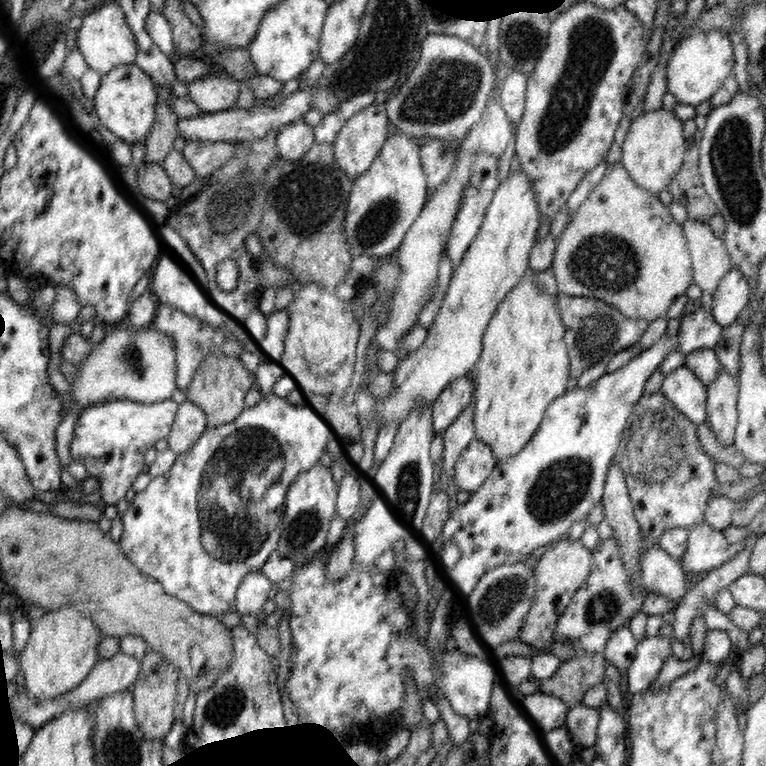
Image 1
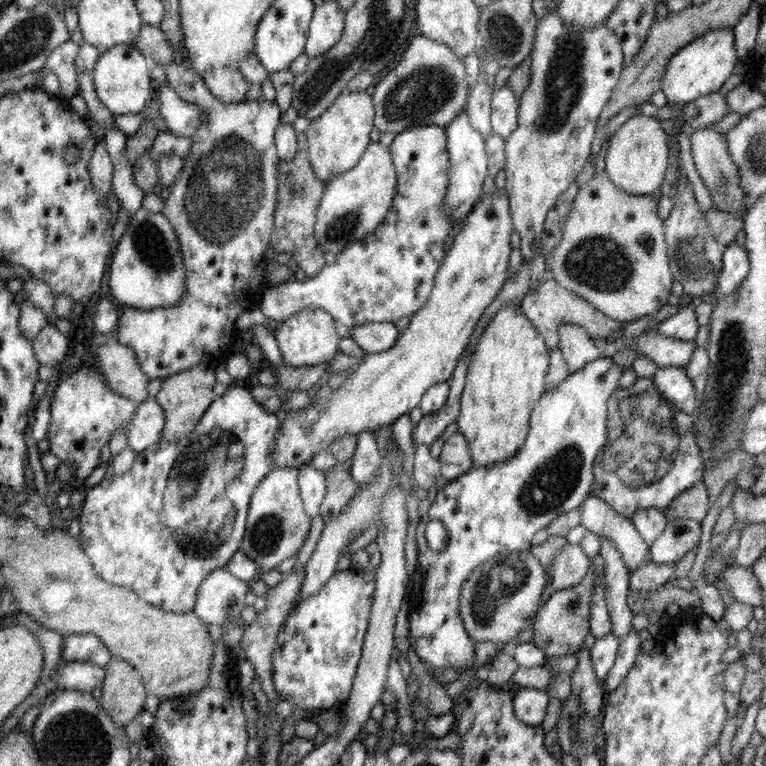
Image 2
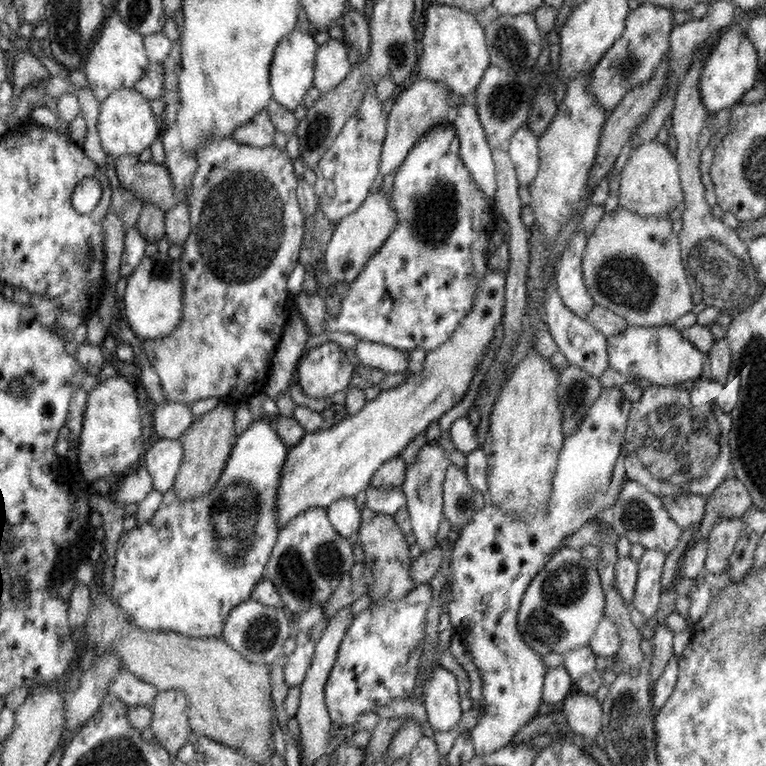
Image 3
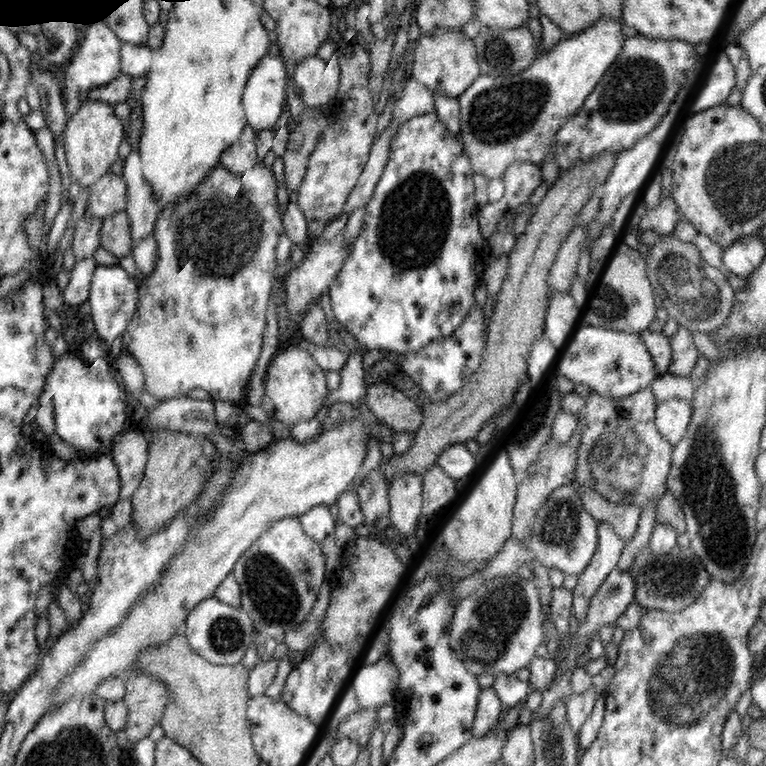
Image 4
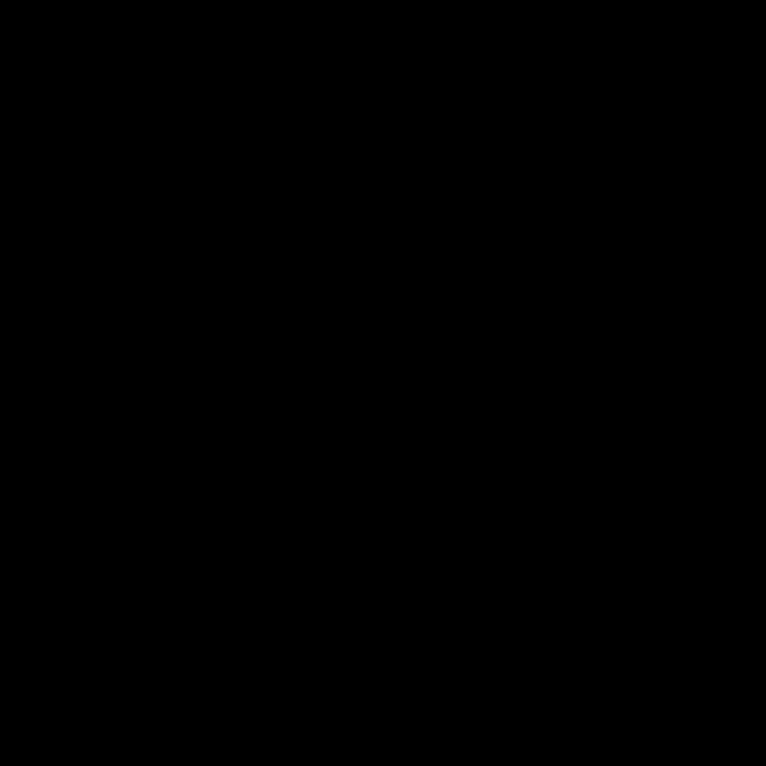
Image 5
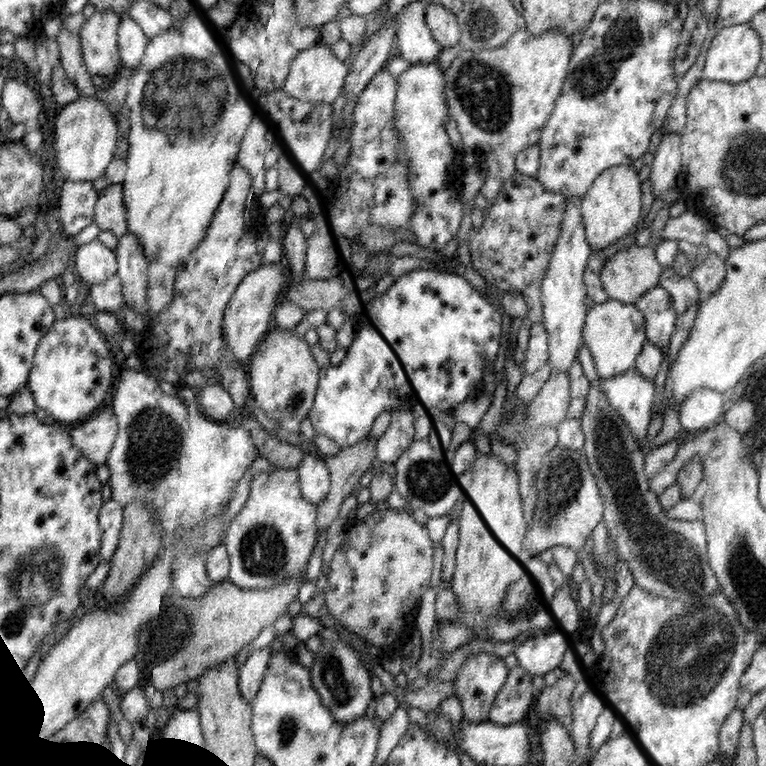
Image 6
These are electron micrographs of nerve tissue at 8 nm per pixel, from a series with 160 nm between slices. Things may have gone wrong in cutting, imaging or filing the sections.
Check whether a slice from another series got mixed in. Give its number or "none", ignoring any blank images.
none

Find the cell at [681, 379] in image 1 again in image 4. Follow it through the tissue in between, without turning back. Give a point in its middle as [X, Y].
[674, 417]

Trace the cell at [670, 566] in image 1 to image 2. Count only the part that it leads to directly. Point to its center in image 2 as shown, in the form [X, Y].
[597, 516]

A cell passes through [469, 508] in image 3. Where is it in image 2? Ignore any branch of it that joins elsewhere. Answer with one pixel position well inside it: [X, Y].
[427, 470]

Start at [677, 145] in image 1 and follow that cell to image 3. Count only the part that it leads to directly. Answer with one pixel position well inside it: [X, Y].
[649, 184]

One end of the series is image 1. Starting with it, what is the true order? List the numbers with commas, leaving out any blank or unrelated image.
1, 2, 3, 4, 6

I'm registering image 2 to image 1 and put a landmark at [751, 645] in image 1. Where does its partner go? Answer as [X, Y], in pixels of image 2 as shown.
[731, 640]

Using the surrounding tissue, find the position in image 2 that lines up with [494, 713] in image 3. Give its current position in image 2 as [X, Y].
[439, 708]

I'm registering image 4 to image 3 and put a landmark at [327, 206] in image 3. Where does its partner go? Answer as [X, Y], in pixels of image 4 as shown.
[314, 205]

